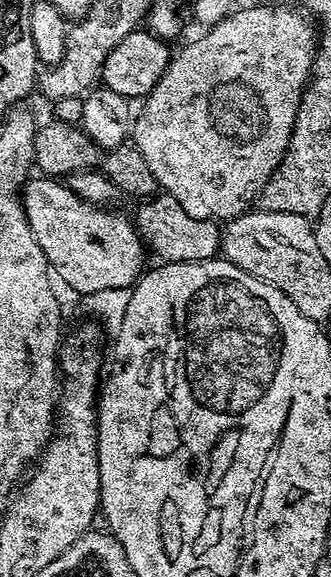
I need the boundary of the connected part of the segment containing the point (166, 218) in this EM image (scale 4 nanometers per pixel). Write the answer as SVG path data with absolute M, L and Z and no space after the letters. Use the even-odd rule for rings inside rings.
M162 192L160 196L142 205L134 215L137 232L145 245L163 263L180 264L183 261L213 259L221 247L221 227L215 219L194 218L186 213L174 196Z

